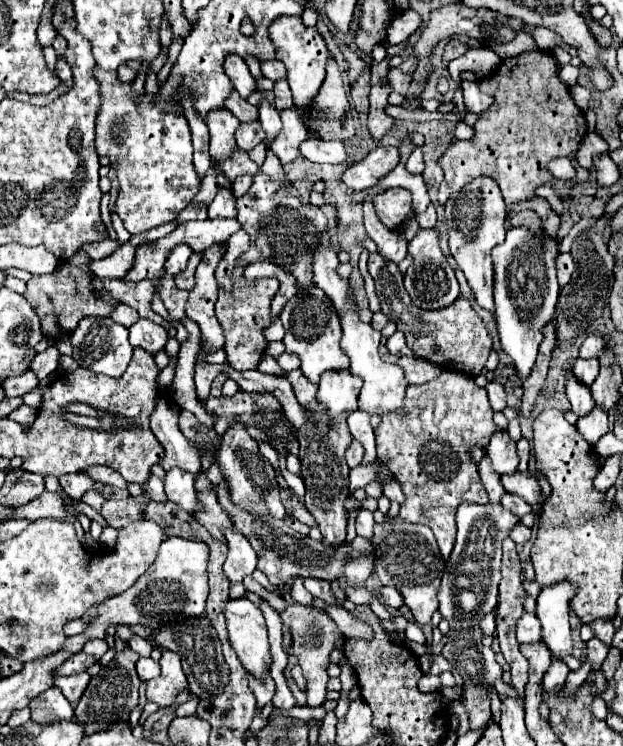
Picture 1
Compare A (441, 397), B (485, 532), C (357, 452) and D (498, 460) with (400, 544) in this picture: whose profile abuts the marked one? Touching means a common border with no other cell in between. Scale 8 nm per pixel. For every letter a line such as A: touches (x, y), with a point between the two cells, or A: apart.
A: touches (433, 533)
B: touches (440, 585)
C: apart
D: apart

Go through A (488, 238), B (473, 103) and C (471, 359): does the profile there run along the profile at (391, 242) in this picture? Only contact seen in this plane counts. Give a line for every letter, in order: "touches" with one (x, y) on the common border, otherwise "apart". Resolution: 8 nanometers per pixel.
A: apart
B: apart
C: touches (387, 258)

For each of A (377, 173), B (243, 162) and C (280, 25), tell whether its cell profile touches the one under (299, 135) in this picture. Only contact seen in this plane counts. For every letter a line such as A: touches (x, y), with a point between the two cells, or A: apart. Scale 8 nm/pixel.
A: apart
B: apart
C: touches (298, 113)

